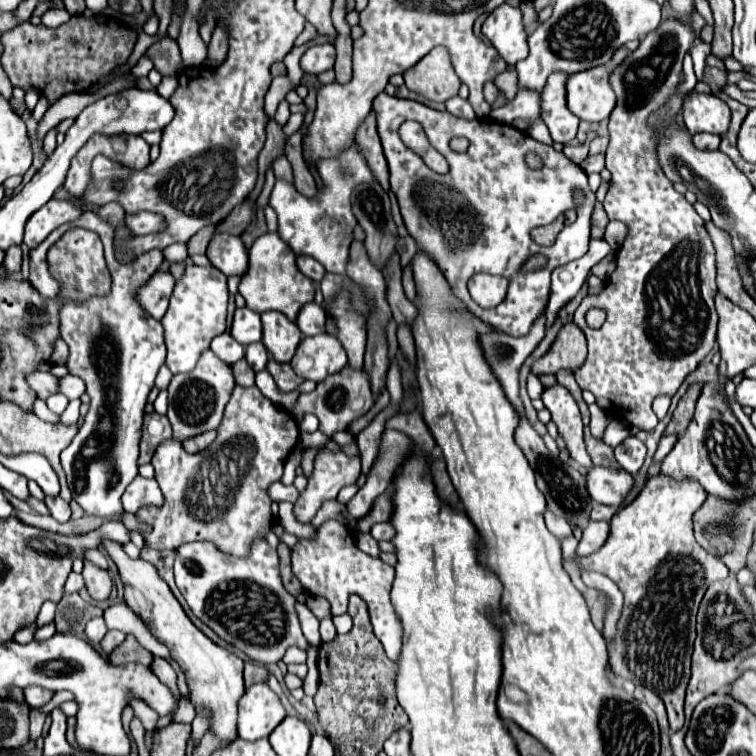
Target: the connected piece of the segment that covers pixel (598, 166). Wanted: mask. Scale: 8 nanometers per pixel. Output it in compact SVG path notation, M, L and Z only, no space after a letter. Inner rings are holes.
M593 155L593 157L587 157L583 163L581 163L581 169L585 173L599 173L603 169L603 155Z

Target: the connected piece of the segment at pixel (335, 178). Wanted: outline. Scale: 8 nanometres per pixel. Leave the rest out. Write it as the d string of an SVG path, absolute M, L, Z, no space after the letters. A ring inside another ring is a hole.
M353 143L335 157L319 159L317 173L323 187L315 197L301 195L293 183L277 179L269 197L269 205L277 213L277 233L293 249L295 255L311 255L317 259L329 273L347 275L349 263L349 245L353 241L353 227L357 219L351 209L351 193L359 183L373 183L375 175L369 169L359 145Z

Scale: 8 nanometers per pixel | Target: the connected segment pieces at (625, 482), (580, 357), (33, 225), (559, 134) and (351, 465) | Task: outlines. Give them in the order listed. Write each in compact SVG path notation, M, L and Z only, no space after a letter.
M591 467L587 473L587 493L593 501L603 505L619 507L631 487L633 477L623 469Z
M567 323L555 343L551 345L551 349L533 363L533 375L541 377L541 375L555 375L557 371L575 371L579 369L587 359L587 341L583 331L579 331L579 327L575 327L575 323Z
M49 199L41 209L37 209L27 225L25 225L25 239L23 243L29 247L29 249L35 249L41 241L45 241L45 237L57 229L59 225L67 223L67 221L73 221L81 215L79 209L75 209L71 203L67 201L59 201L59 199Z
M563 71L551 73L541 93L541 119L549 127L553 141L563 145L575 139L579 127L579 117L567 109L567 79L569 75Z
M321 451L315 457L313 475L295 503L295 517L309 523L323 501L335 499L341 487L357 481L361 473L359 457L347 457L343 451Z

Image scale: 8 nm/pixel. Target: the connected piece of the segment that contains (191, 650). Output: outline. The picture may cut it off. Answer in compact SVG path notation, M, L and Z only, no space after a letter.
M103 541L109 557L119 567L125 585L125 603L147 623L149 631L169 647L173 661L183 669L187 685L191 689L191 701L197 709L211 709L211 731L223 741L237 739L237 701L241 699L243 687L243 661L227 649L213 643L203 631L199 631L185 615L181 603L171 593L169 585L157 575L157 569L141 559L129 559L121 549L121 543Z

